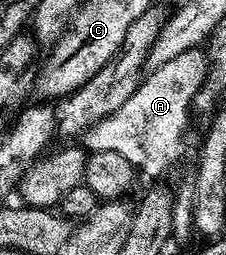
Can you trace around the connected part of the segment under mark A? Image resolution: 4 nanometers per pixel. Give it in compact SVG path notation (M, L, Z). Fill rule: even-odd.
M197 48L188 52L180 52L180 56L168 60L168 64L160 64L160 68L149 71L145 75L147 78L142 83L131 89L130 95L100 124L96 124L83 134L80 142L87 151L90 152L116 152L128 160L128 164L134 166L135 171L147 174L150 178L158 178L161 174L166 174L182 158L182 145L186 142L186 125L190 122L190 105L194 102L194 97L203 93L208 77L208 54L205 49Z

